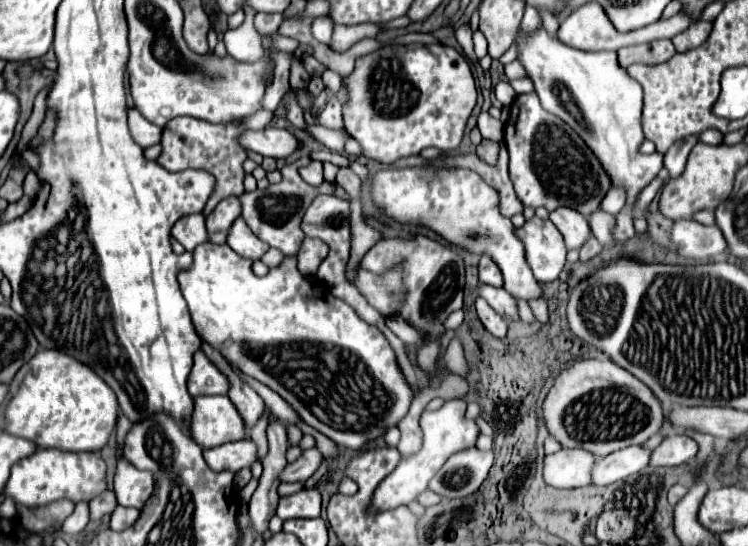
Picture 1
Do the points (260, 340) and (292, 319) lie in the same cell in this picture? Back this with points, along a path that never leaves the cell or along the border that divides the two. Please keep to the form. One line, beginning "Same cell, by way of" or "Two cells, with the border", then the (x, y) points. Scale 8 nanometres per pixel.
Same cell, by way of (275, 323)

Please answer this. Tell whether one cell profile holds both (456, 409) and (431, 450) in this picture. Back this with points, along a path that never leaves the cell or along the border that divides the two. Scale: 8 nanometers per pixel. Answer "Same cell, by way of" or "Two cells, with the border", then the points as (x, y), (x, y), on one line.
Same cell, by way of (434, 444)

